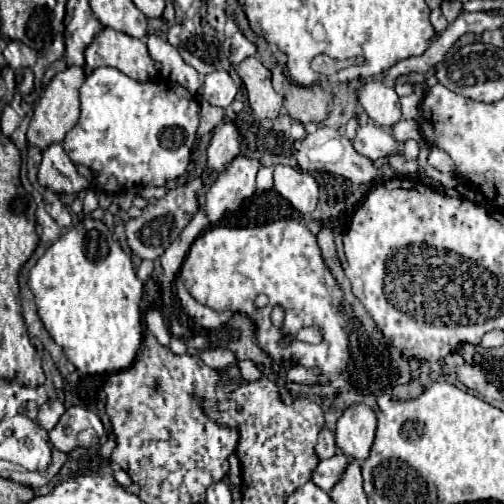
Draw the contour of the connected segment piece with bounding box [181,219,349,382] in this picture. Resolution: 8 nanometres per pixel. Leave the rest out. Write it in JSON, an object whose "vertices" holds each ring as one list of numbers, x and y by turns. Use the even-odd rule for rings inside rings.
{"vertices":[[281,219,267,224,248,227,248,228,229,228,229,226,213,226,209,230,205,230,201,236,197,236,197,240,191,244,183,264,181,264,181,280,185,284,185,288,189,290,189,294,199,302,199,304,207,304,207,308,215,310,215,312,239,312,243,316,247,316,253,326,255,326,255,342,257,346,275,362,293,362,297,366,303,366,307,370,317,370,321,372,321,376,325,376,325,382,335,380,337,376,343,374,343,370,347,368,349,362,349,332,347,332,347,324,343,320,343,292,335,280,335,276,329,272,327,264,323,262,321,256,321,248,317,244,315,234,295,219],[257,294,267,294,269,296,269,306,263,310,255,310,253,300,257,298],[275,306,281,306,285,310,285,322,283,328,275,328,271,324,271,310],[305,326,315,326,321,330,323,340,321,344,305,344,299,340,293,340,287,350,281,348,277,342,279,338,287,332,291,336,295,336,301,328]]}

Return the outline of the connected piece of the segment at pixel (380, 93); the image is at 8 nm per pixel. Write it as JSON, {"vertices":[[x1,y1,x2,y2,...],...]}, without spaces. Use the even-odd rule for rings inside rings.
{"vertices":[[363,80,357,88,357,100,359,106,363,106,363,110,369,114,369,118,379,126,391,128,395,122,403,118,395,88,383,80]]}

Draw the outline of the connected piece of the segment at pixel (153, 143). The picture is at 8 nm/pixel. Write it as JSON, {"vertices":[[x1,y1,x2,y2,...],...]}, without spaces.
{"vertices":[[95,68,87,74,81,86,81,118,63,140,63,148,73,162,87,166,95,174,95,184,103,186,103,180,117,180,117,186,165,186,165,182,185,174,189,164,191,146,199,126,199,102,181,84,161,80,161,82,137,82,115,68]]}

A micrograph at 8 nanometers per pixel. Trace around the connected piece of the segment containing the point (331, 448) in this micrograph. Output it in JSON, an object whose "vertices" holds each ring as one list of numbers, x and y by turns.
{"vertices":[[323,428,321,434,319,434,319,442,317,442,317,446,315,446,315,452,317,452,319,460,325,460,325,458,333,456,333,454,337,452,337,446,335,446,335,434,329,432,327,428]]}

